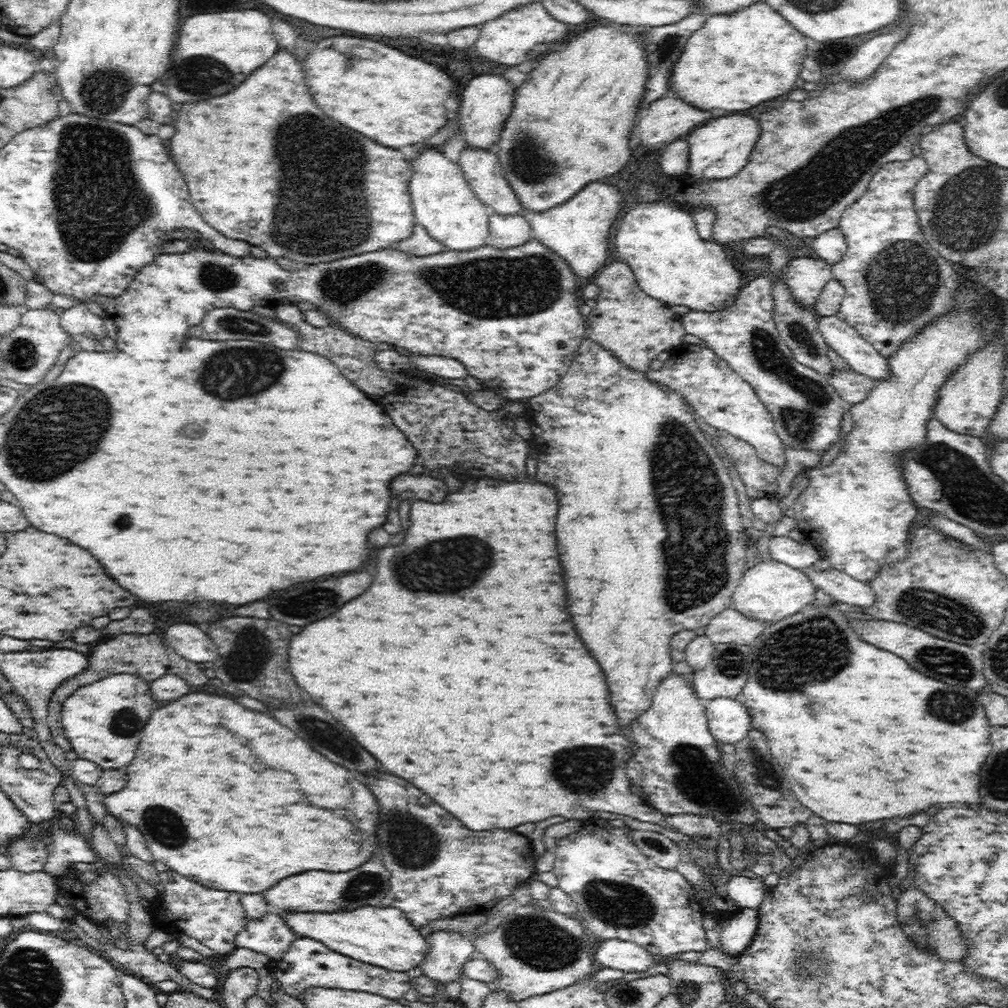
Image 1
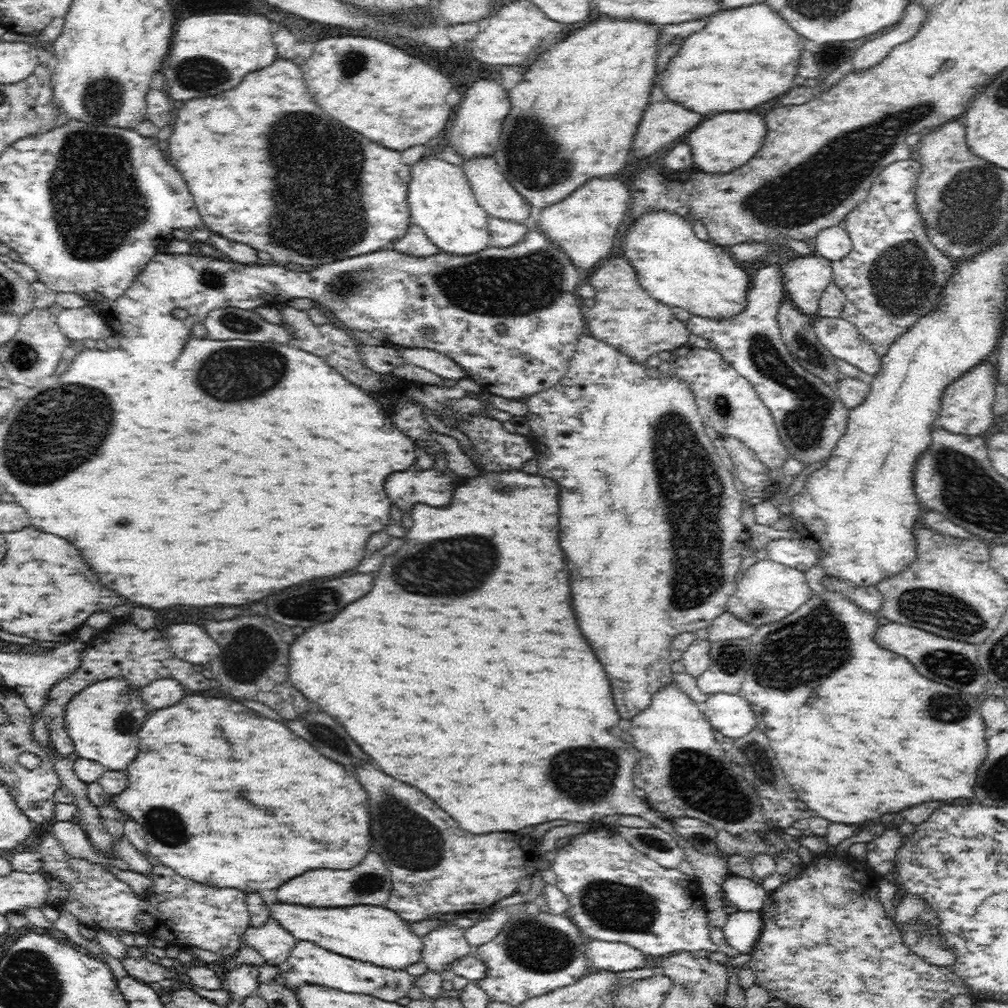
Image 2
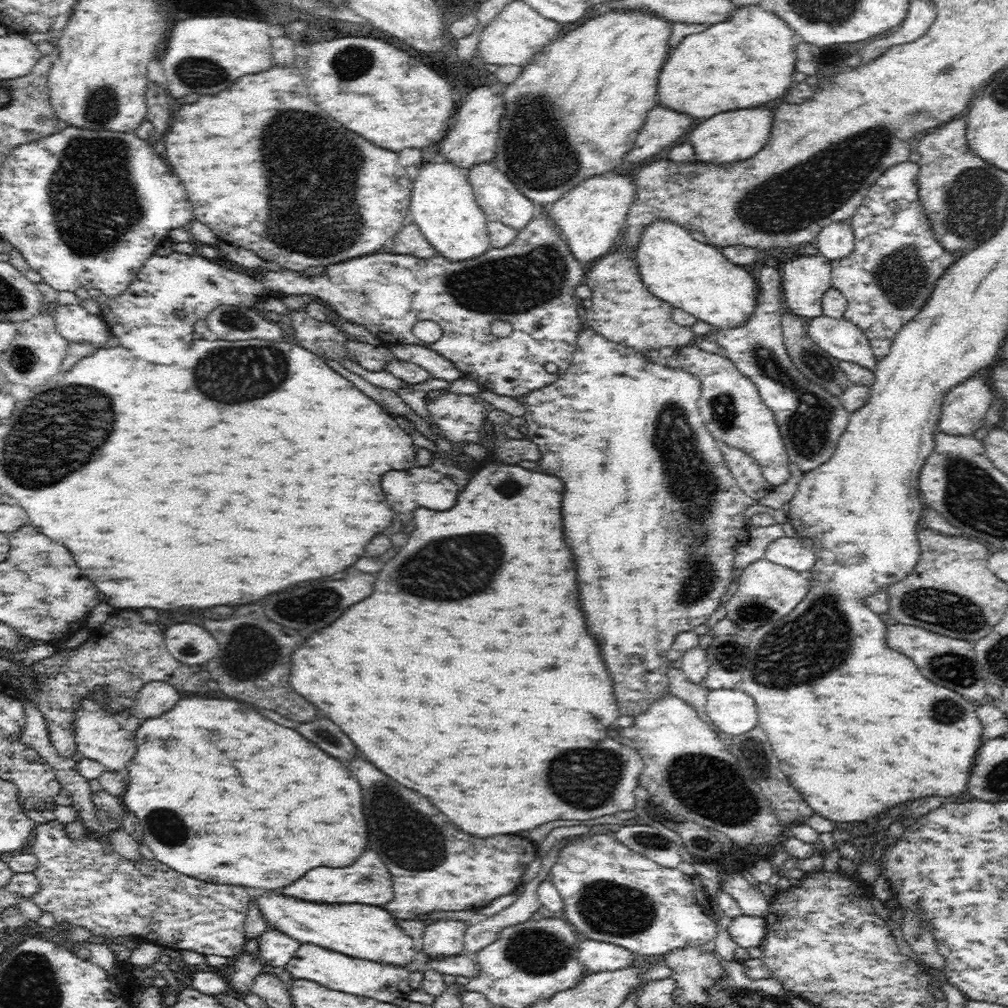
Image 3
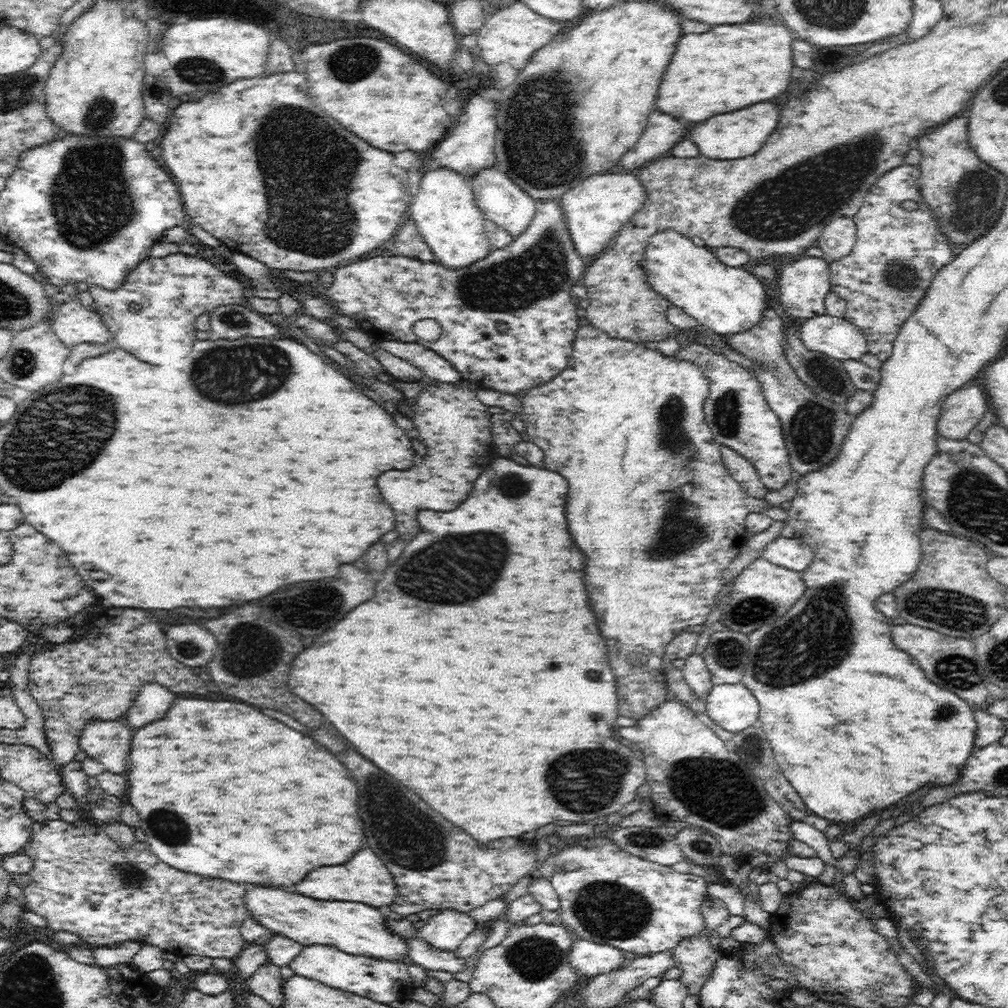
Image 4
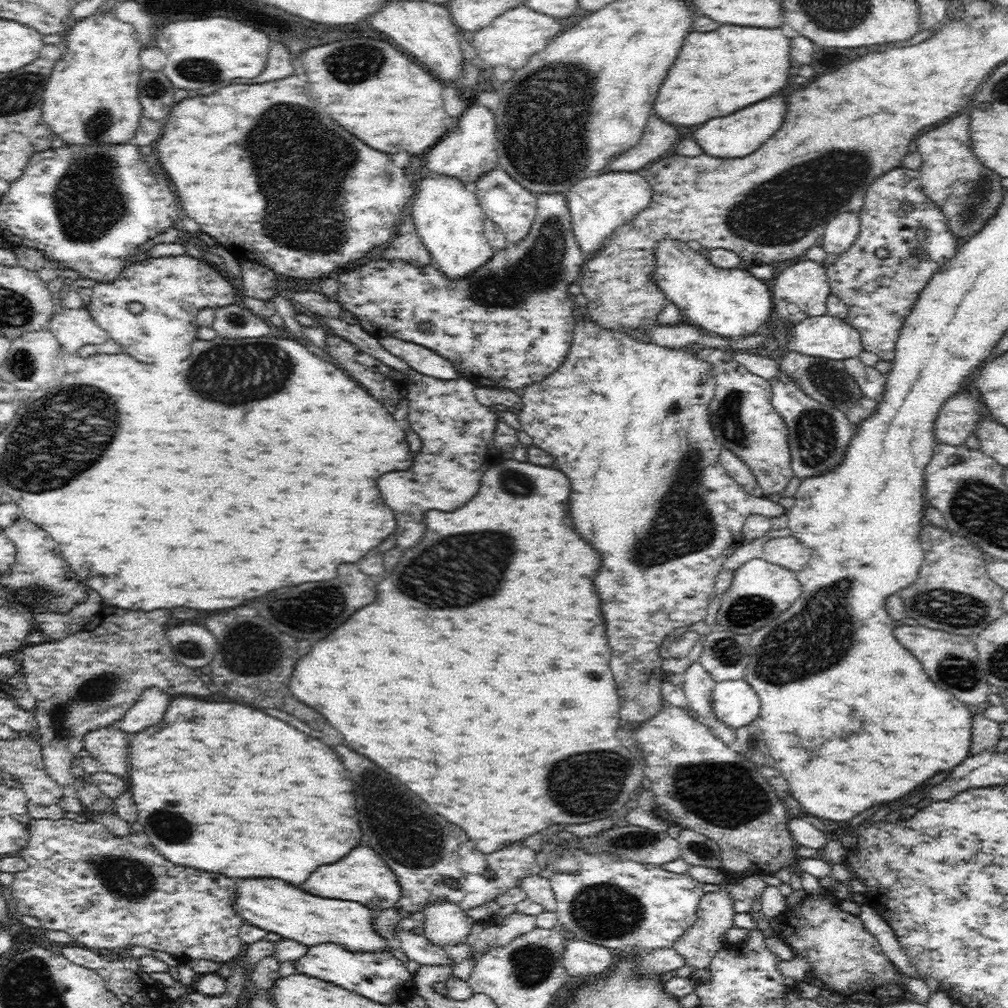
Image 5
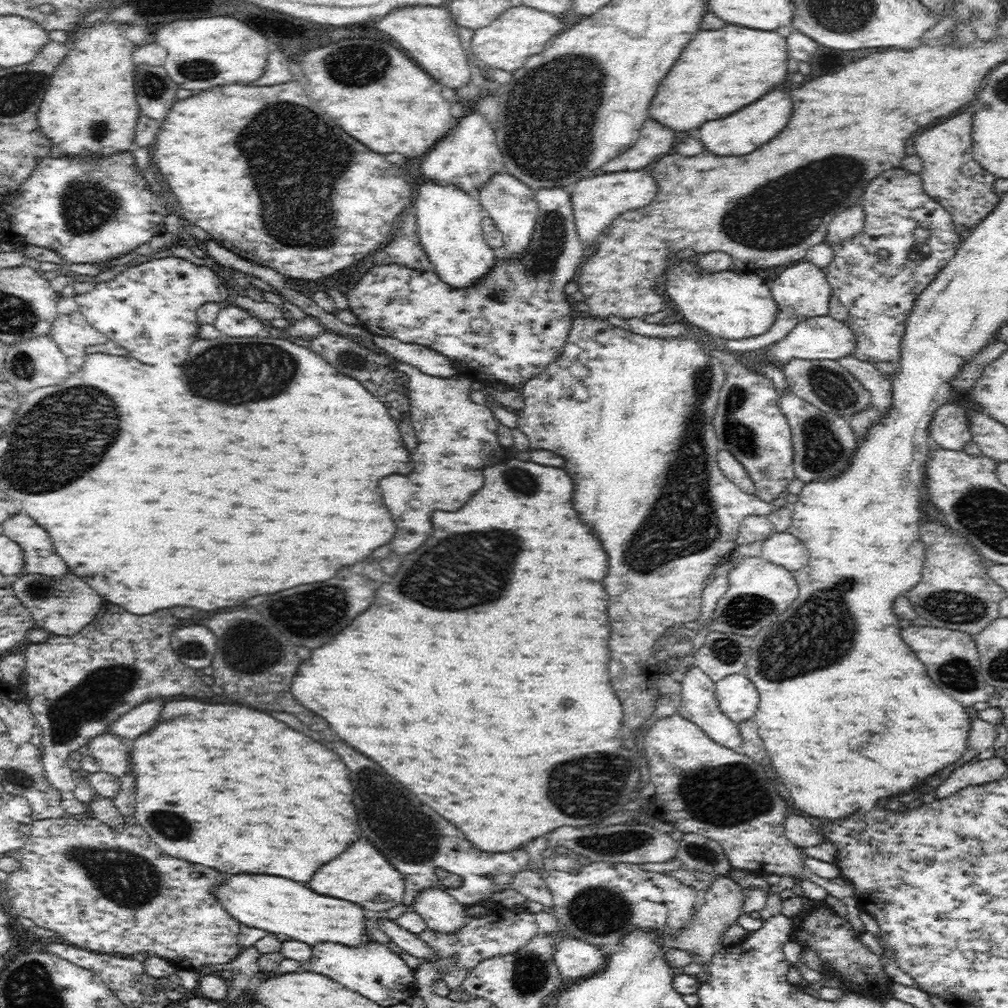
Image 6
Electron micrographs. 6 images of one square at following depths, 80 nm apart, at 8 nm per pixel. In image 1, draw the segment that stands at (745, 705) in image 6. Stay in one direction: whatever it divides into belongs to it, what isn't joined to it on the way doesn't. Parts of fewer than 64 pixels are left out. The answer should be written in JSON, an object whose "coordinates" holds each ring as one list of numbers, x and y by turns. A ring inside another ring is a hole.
{"coordinates":[[717,698,709,700,705,703,707,712,708,729,717,741,722,741,723,744,730,743,735,745,736,742,746,738,746,734,752,730,750,713,748,709,742,705,739,698]]}

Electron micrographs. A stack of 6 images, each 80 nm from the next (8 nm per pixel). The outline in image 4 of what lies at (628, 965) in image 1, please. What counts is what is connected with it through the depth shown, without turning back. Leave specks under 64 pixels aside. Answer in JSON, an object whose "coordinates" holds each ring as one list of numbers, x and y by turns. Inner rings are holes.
{"coordinates":[[575,937,572,952,570,952,570,966,582,980,598,974,616,971,625,966,630,955,618,948,595,944,588,940]]}

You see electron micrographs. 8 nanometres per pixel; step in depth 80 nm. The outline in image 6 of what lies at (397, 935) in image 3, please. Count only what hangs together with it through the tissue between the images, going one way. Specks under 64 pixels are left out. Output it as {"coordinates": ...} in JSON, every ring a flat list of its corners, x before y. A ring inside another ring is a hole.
{"coordinates":[[236,874,214,890,214,897,222,902,222,907,232,918,251,928,280,936,286,934,288,938,310,946,316,945,316,942,338,942,349,948,358,948,364,942,368,944,368,936,364,934,364,914,368,913,362,912,358,904,320,896,306,884,298,884,282,876]]}

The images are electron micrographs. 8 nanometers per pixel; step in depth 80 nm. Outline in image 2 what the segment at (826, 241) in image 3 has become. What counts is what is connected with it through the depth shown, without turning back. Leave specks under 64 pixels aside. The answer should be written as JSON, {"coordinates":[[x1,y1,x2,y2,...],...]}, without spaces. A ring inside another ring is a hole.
{"coordinates":[[843,222,830,228,824,228,815,236,815,239,815,252,830,262,844,258,852,250,852,241,844,229]]}

